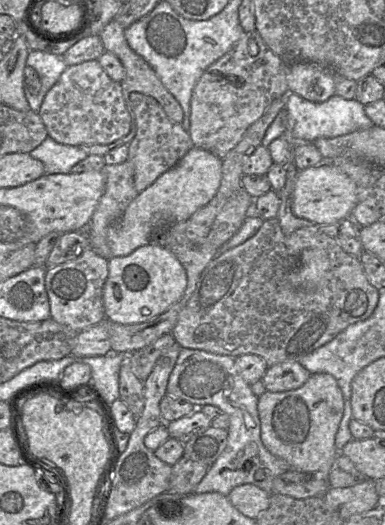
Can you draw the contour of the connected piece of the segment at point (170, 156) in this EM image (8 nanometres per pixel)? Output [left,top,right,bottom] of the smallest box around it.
[128,92,194,193]

